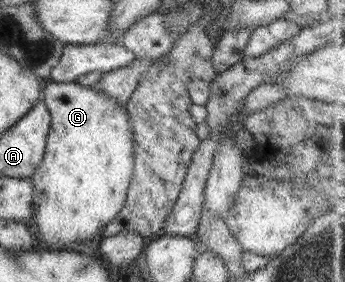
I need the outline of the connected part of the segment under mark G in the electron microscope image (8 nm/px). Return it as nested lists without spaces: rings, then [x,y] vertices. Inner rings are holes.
[[[47,77],[46,80],[48,83],[42,91],[41,99],[45,102],[45,108],[47,108],[47,112],[49,112],[50,115],[50,128],[46,138],[43,159],[30,177],[31,181],[33,181],[32,225],[34,225],[35,229],[39,232],[39,237],[41,237],[42,245],[45,248],[52,250],[78,248],[81,241],[87,241],[87,239],[95,237],[97,231],[101,231],[109,221],[113,221],[113,218],[118,215],[125,203],[127,188],[129,187],[131,176],[133,176],[133,129],[131,129],[131,123],[129,123],[129,115],[127,115],[127,111],[125,111],[125,104],[117,103],[115,99],[109,99],[107,93],[103,95],[96,87],[82,87],[78,85],[76,81],[53,82],[49,77]]]

